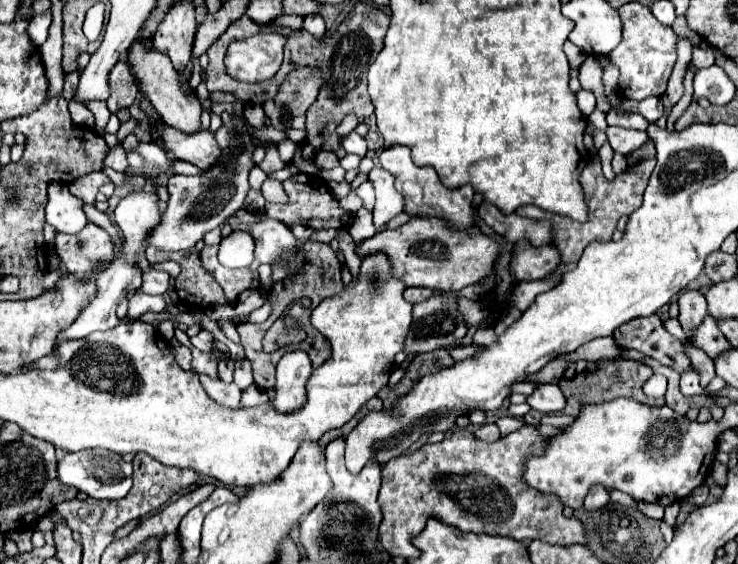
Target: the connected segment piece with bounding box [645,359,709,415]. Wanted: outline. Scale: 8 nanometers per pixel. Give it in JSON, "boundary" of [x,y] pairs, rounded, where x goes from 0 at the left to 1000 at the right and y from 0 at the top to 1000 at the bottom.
{"boundary":[[[874,637],[874,644],[879,651],[888,651],[888,661],[896,661],[904,668],[907,683],[904,683],[904,697],[901,697],[901,711],[904,711],[904,722],[909,722],[915,732],[920,736],[928,736],[936,722],[958,722],[961,711],[955,707],[955,700],[944,700],[944,704],[928,704],[923,693],[920,693],[920,661],[915,661],[912,654],[904,654],[901,647],[893,647],[893,640],[888,637]]]}

